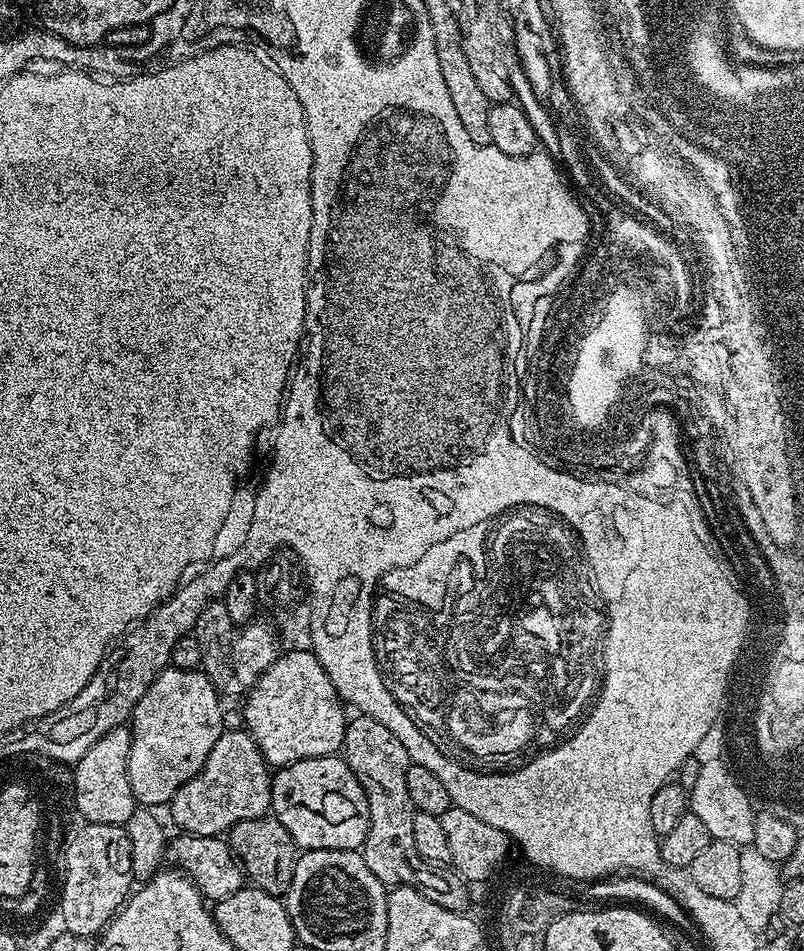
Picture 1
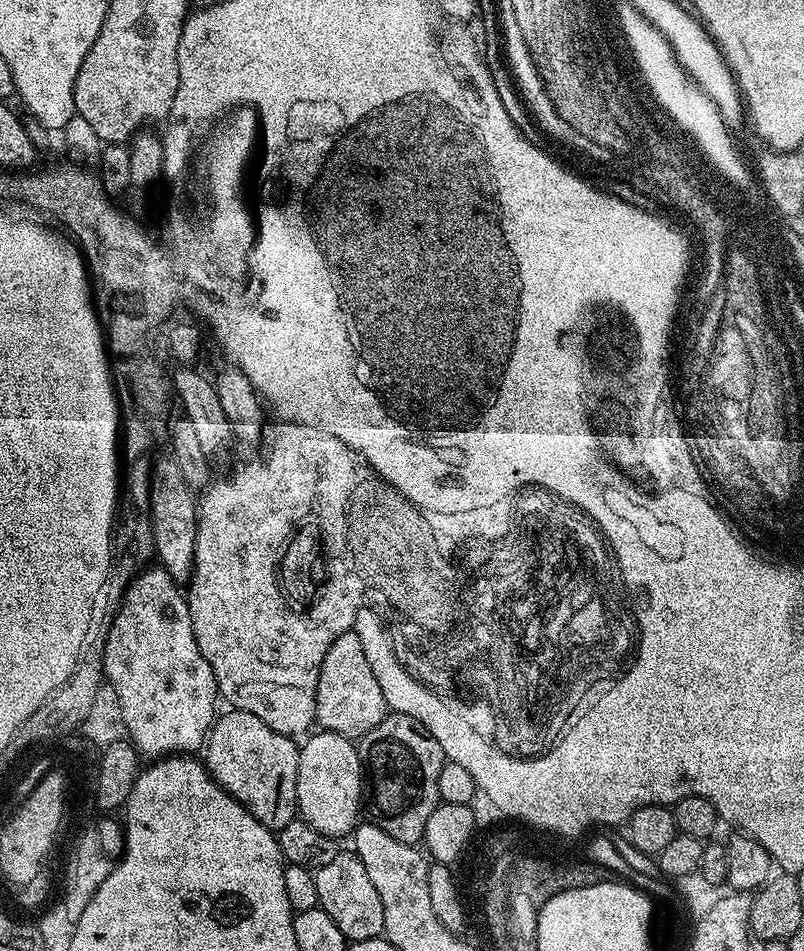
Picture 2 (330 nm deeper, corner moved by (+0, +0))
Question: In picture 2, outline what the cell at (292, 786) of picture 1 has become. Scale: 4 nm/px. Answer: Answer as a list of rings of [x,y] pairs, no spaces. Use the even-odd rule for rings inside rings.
[[[323,730],[313,731],[303,743],[299,745],[296,775],[299,815],[322,834],[333,838],[341,838],[347,832],[349,835],[358,823],[356,815],[362,812],[362,769],[357,745],[342,734]]]

